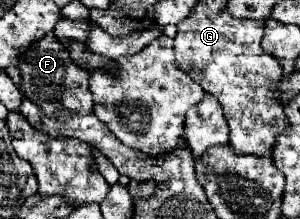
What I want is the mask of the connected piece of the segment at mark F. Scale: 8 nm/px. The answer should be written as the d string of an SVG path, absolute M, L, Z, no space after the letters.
M54 34L44 36L26 52L26 60L20 64L20 74L26 96L36 102L46 116L56 112L92 112L92 92L88 90L90 74L72 62L68 50L54 38Z

